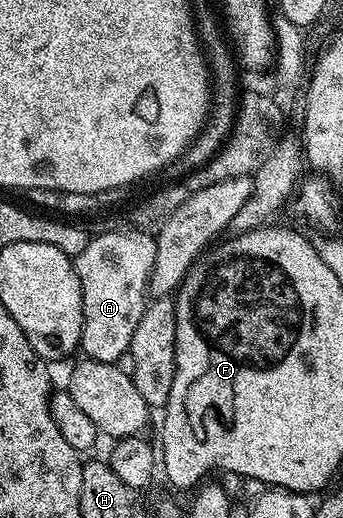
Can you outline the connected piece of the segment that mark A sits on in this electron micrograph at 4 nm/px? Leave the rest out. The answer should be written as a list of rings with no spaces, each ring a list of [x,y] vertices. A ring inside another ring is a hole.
[[[127,226],[119,232],[91,235],[84,250],[73,257],[76,278],[80,278],[84,326],[80,352],[85,359],[118,364],[129,353],[132,334],[148,303],[150,275],[156,262],[157,239],[149,231]]]

